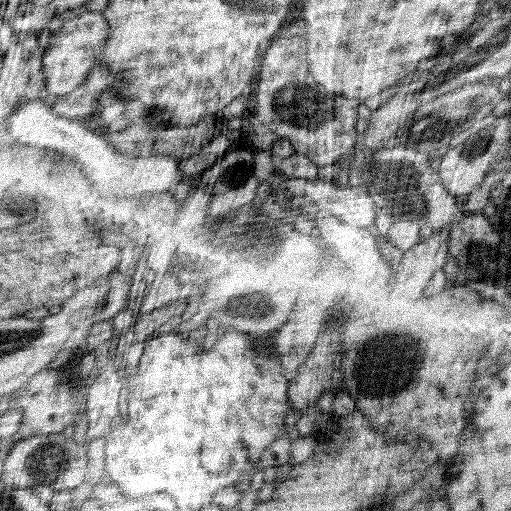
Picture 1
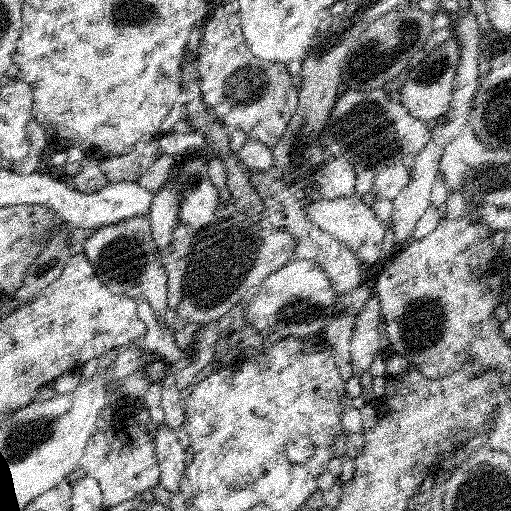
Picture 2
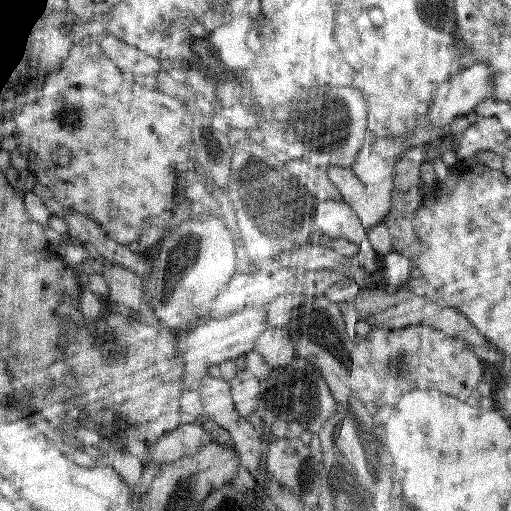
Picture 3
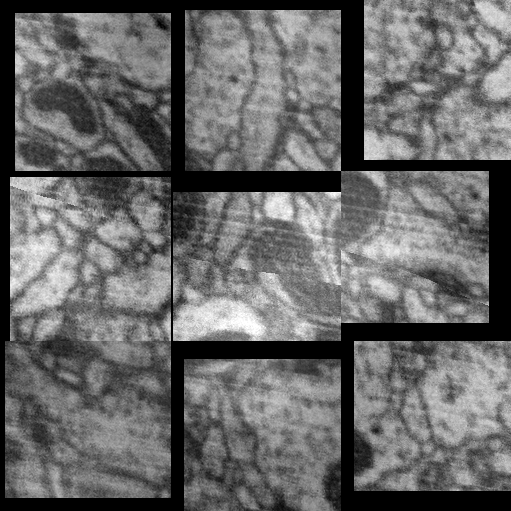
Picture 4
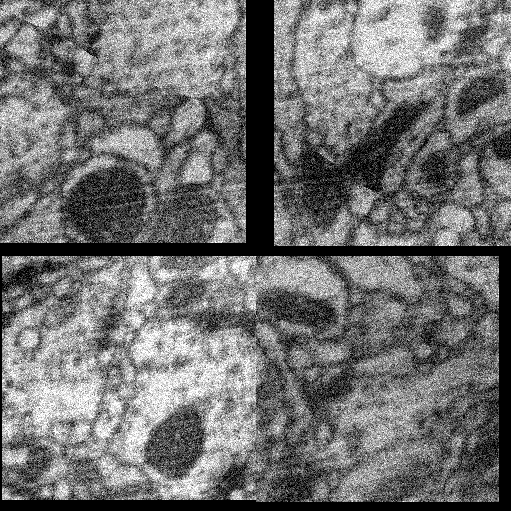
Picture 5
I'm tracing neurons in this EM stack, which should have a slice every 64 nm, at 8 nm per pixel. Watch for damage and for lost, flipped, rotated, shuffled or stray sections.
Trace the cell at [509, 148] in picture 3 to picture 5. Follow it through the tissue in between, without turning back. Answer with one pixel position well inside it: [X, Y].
[26, 47]

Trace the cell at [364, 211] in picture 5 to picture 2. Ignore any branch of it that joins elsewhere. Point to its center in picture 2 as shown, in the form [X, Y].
[338, 180]

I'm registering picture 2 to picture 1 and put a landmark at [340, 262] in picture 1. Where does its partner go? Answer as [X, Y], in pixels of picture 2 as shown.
[331, 236]

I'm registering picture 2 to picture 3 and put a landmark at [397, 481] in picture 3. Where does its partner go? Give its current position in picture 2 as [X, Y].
[333, 12]

